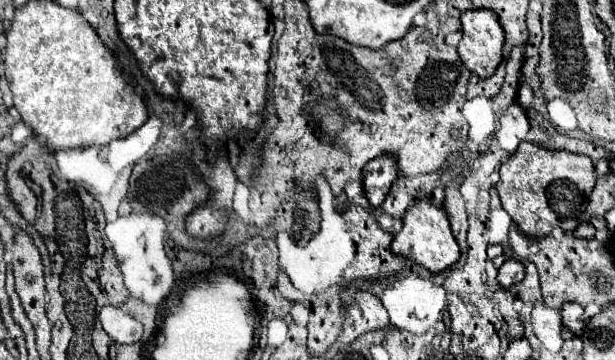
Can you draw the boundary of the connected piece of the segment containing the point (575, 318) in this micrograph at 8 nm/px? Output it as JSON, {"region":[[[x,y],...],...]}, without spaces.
{"region":[[[567,303],[561,309],[561,317],[563,317],[563,325],[573,331],[575,335],[581,335],[585,329],[585,315],[583,315],[583,307],[575,305],[575,303]]]}

